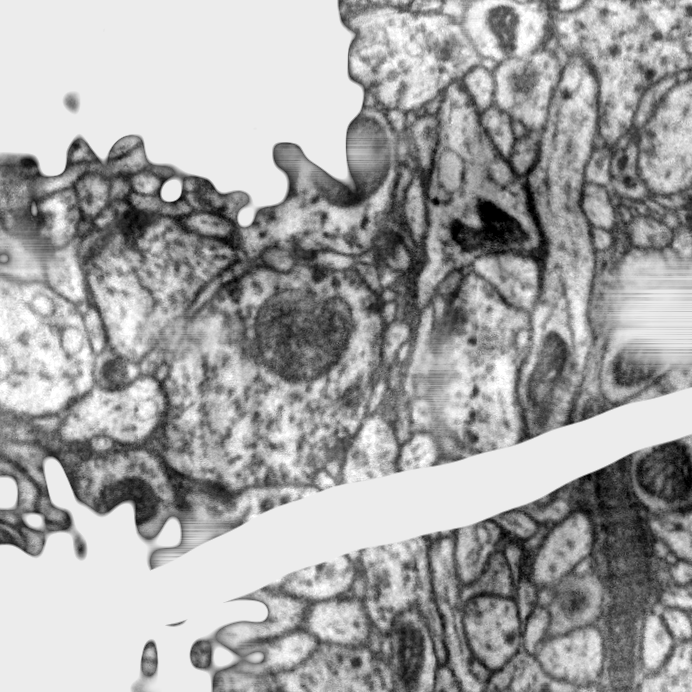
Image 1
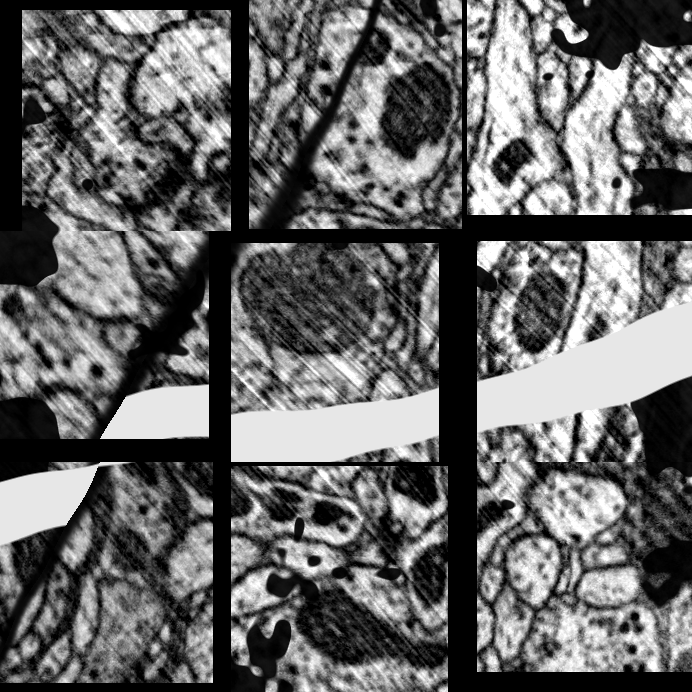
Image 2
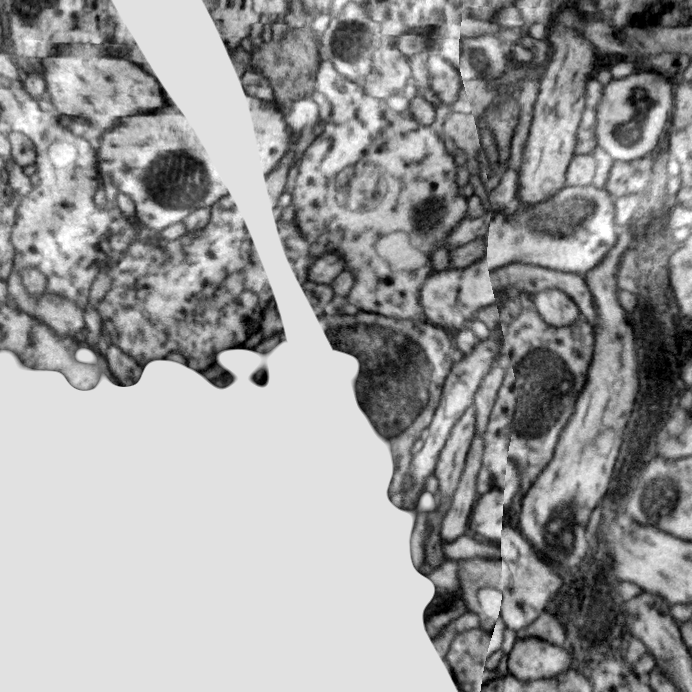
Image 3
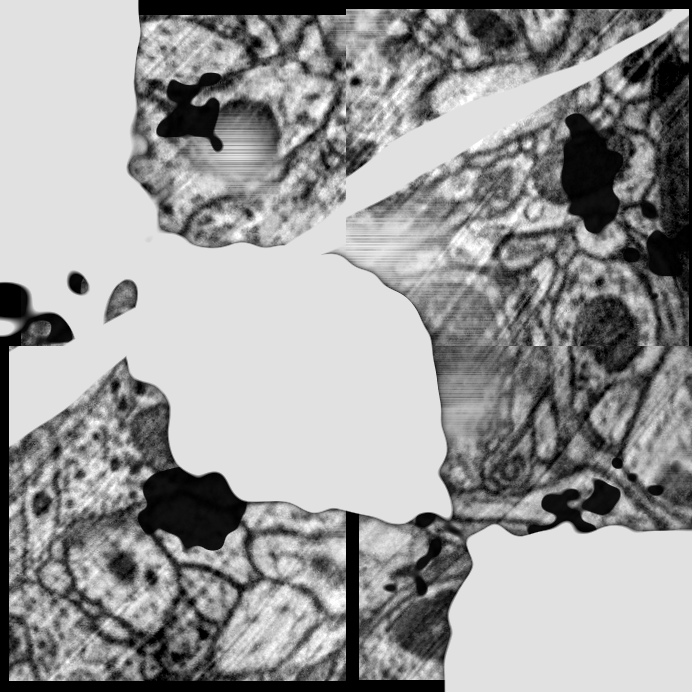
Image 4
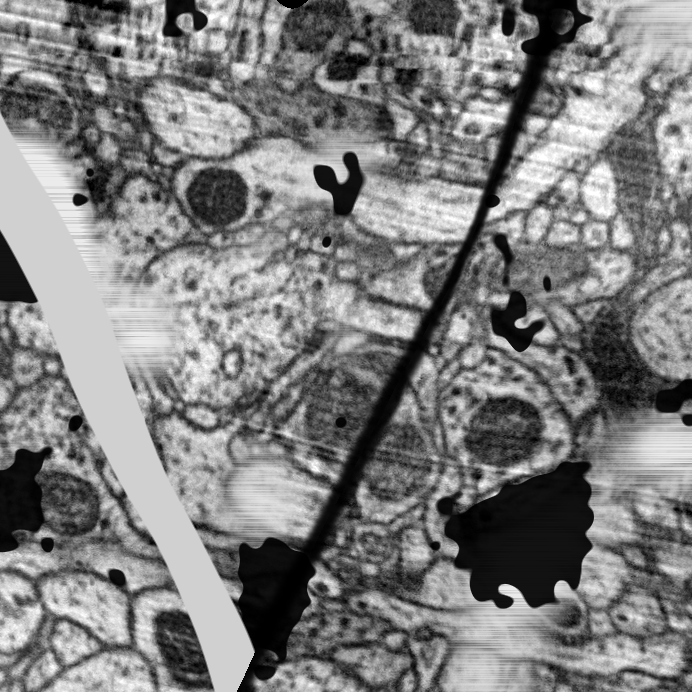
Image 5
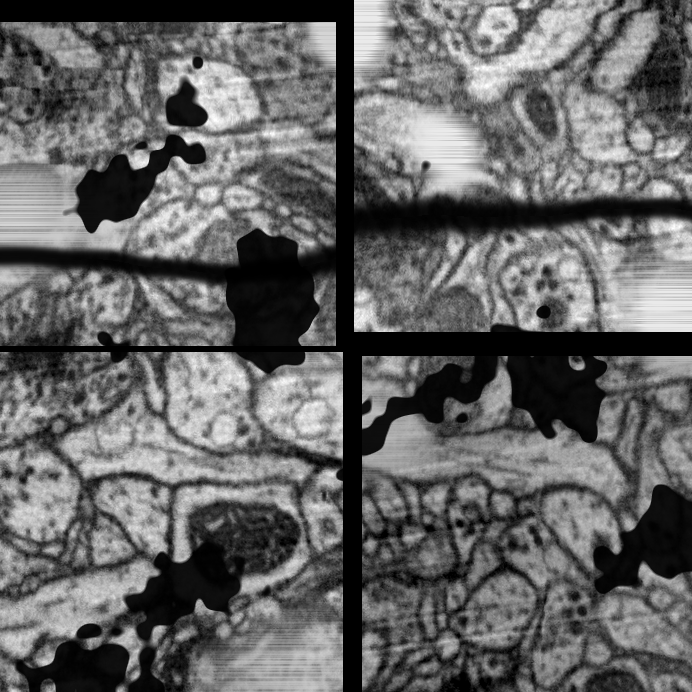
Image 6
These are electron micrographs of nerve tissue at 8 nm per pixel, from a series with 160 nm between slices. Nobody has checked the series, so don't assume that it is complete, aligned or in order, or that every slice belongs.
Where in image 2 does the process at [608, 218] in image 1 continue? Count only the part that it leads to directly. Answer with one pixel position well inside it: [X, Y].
[629, 138]

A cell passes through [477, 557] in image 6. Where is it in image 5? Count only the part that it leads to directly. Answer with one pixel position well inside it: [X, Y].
[429, 655]

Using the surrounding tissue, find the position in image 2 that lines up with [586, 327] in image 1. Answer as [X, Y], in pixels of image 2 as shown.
[634, 285]

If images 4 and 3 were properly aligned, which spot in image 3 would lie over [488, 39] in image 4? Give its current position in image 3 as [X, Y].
[502, 99]

